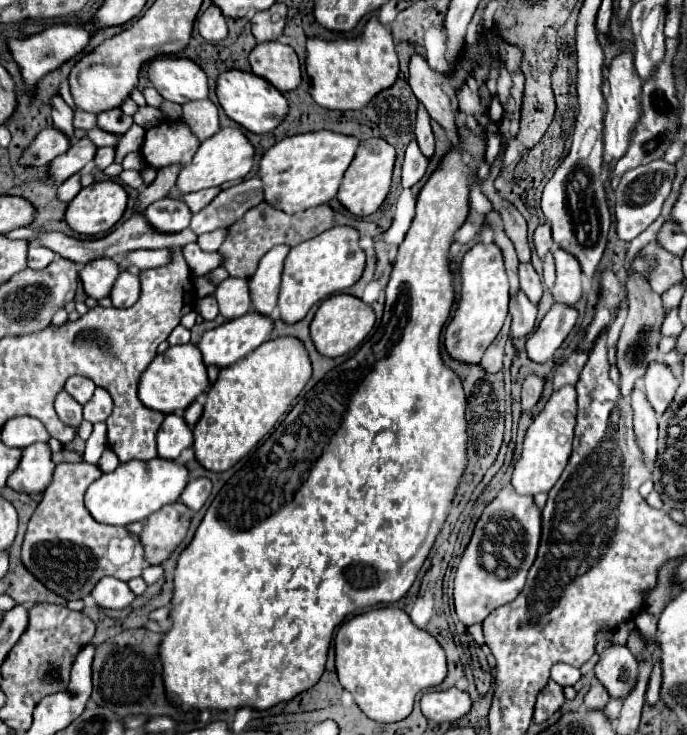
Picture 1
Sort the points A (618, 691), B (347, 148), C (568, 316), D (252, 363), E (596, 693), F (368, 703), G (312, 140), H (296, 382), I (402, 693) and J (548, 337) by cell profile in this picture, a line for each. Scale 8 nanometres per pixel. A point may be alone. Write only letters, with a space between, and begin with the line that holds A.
A
B G
C J
D H
E
F I

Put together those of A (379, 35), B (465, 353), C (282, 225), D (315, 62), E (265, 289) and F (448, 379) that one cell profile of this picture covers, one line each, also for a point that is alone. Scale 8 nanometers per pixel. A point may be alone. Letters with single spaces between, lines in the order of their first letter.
A D
B
C
E
F

